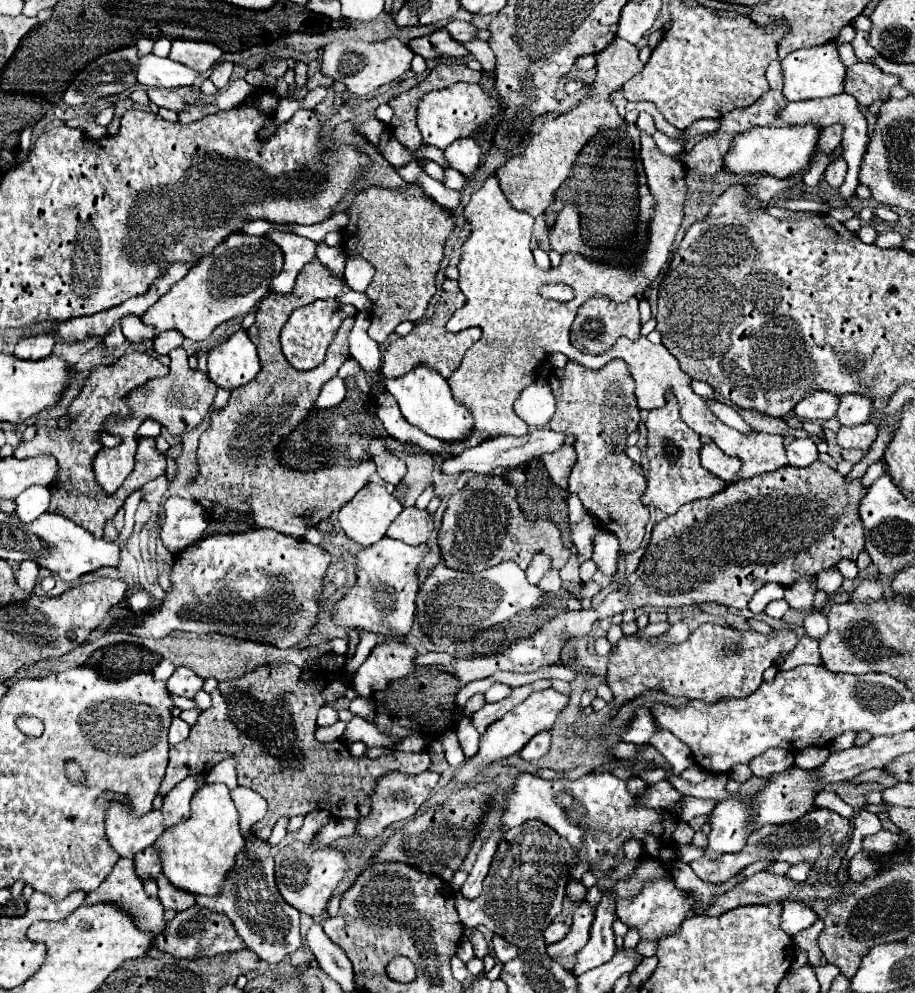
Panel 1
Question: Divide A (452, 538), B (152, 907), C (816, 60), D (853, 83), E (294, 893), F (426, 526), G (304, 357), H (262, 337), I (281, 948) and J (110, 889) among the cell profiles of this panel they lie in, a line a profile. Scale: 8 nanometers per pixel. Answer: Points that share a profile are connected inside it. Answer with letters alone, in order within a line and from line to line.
A
B J
C
D
E
F
G
H
I

